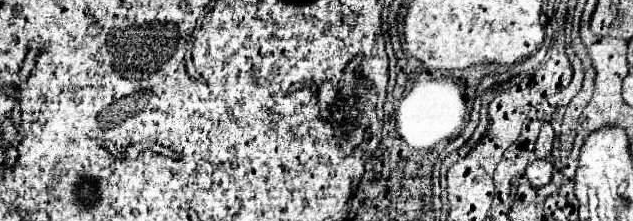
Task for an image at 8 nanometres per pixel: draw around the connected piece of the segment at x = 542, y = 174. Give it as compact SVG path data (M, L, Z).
M533 160L527 166L527 178L533 188L541 188L541 186L549 184L551 176L553 176L553 166L549 160Z

